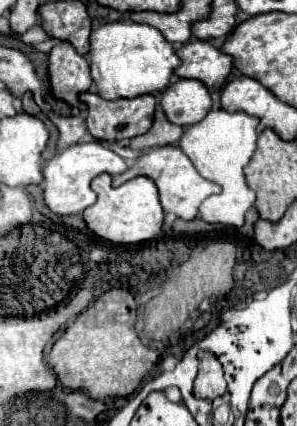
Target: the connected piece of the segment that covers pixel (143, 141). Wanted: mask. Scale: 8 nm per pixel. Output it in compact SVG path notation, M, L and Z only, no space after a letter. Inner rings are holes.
M158 106L152 128L146 134L142 134L142 136L134 136L130 140L130 148L134 148L134 150L146 150L146 148L154 148L154 146L166 146L166 144L178 142L180 136L182 136L182 126L172 124L164 116L162 108Z

